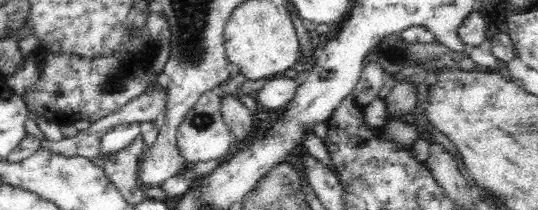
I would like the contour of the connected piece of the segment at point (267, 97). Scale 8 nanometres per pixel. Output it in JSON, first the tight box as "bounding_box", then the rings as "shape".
{"bounding_box":[254,73,298,112],"shape":[[[286,73],[281,76],[267,79],[264,87],[254,95],[260,109],[282,112],[288,102],[295,98],[298,86],[292,78],[286,78]]]}

